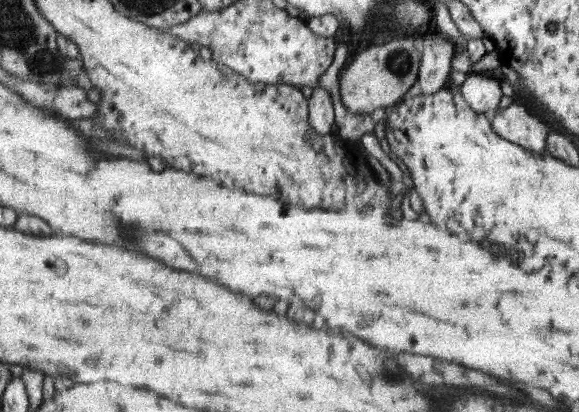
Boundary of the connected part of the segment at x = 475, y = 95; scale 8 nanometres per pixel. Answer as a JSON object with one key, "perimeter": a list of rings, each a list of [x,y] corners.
{"perimeter":[[[471,73],[460,86],[460,93],[474,111],[491,115],[497,111],[504,95],[500,84],[494,78]]]}

